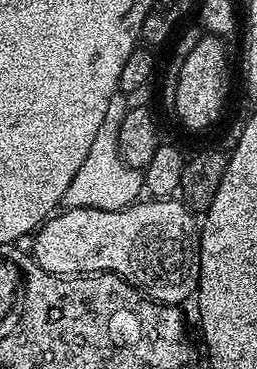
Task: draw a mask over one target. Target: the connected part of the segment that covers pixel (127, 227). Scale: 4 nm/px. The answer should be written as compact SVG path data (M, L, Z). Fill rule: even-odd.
M141 198L135 204L128 204L126 208L119 210L99 210L98 208L65 208L49 217L40 228L37 229L32 237L33 248L31 247L31 255L39 266L43 266L43 270L47 270L56 276L75 276L78 274L88 274L91 272L114 272L117 276L122 276L128 284L135 288L140 288L145 295L153 300L160 300L163 304L172 304L174 306L184 305L184 300L194 295L197 291L197 283L199 282L199 254L201 253L201 234L199 224L194 213L190 212L180 199L177 198Z

